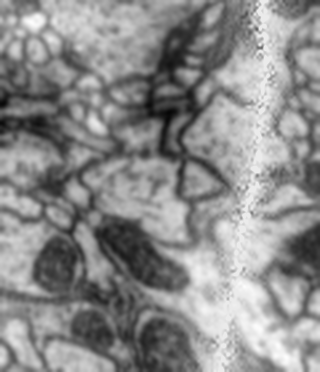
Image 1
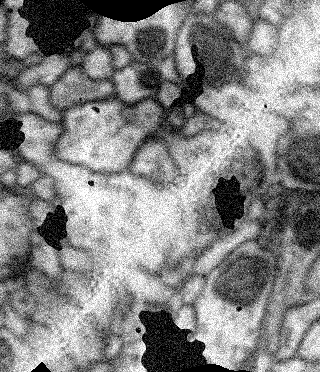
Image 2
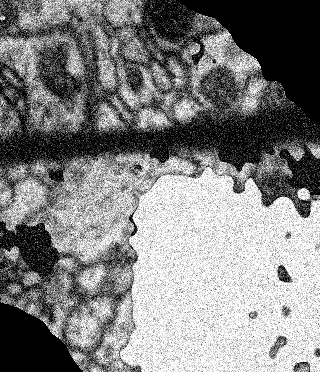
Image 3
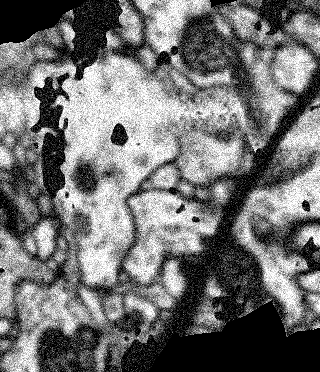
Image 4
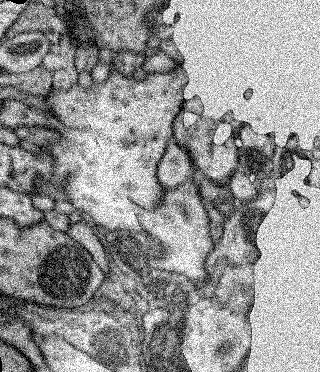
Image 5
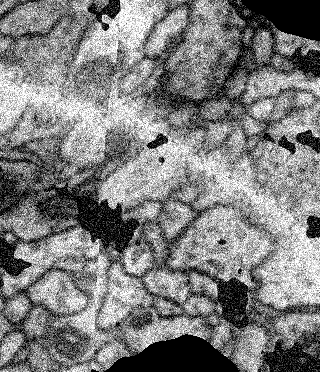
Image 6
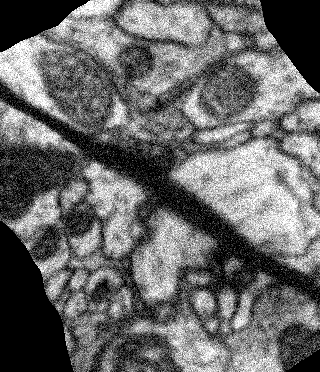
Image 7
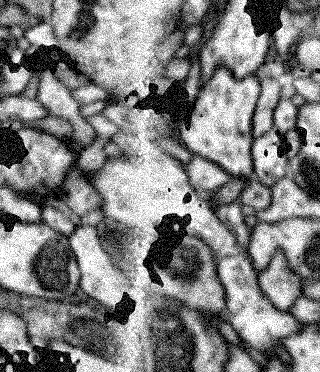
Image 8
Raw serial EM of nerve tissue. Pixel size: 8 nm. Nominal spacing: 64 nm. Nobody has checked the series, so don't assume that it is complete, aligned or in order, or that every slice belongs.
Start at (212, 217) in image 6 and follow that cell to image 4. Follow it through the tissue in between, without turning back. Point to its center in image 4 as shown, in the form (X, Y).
(166, 225)

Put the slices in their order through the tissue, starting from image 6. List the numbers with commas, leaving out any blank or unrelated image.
6, 8, 1, 2, 5, 3, 7, 4

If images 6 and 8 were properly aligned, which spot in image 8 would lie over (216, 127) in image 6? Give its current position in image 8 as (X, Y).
(105, 133)

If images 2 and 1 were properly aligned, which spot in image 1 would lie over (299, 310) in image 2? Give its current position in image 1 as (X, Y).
(24, 330)

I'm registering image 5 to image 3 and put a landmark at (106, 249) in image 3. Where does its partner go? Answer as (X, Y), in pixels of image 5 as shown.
(62, 187)

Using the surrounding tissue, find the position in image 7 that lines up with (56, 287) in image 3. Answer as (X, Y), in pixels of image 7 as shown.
(318, 154)

